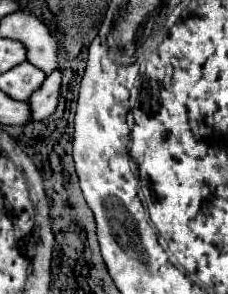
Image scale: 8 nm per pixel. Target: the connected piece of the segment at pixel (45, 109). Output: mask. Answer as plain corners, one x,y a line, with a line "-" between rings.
53,71
53,73
45,79
43,87
41,87
39,91
35,91
35,95
31,95
29,103
31,103
33,121
47,119
47,117
57,109
59,91
61,91
61,77
63,77
61,71

